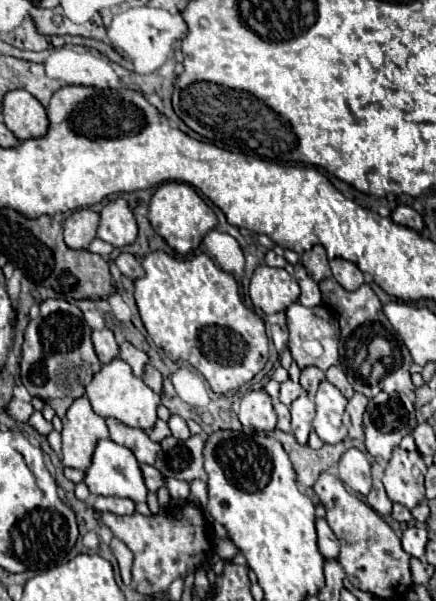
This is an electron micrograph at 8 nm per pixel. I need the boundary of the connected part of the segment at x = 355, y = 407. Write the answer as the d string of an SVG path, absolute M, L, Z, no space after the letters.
M356 392L356 394L350 398L348 406L346 406L344 424L346 424L348 434L350 434L352 438L358 438L358 440L364 438L364 432L362 432L362 414L364 414L368 402L370 402L370 400L368 400L364 394Z

